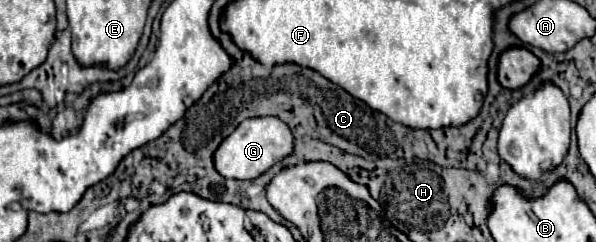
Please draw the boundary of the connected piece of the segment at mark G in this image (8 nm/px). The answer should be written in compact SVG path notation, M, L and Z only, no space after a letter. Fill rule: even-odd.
M254 117L242 121L214 151L214 167L222 177L254 179L274 165L274 161L292 153L294 137L286 123L276 117Z

